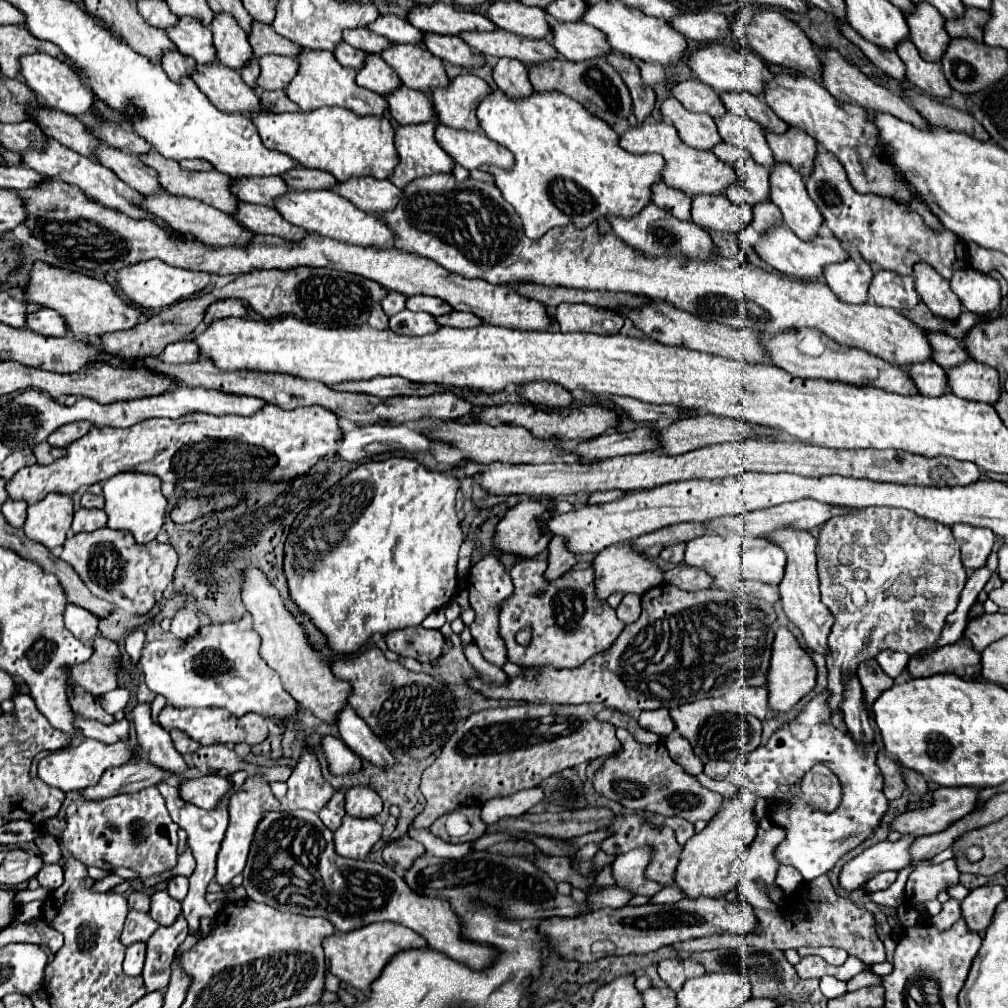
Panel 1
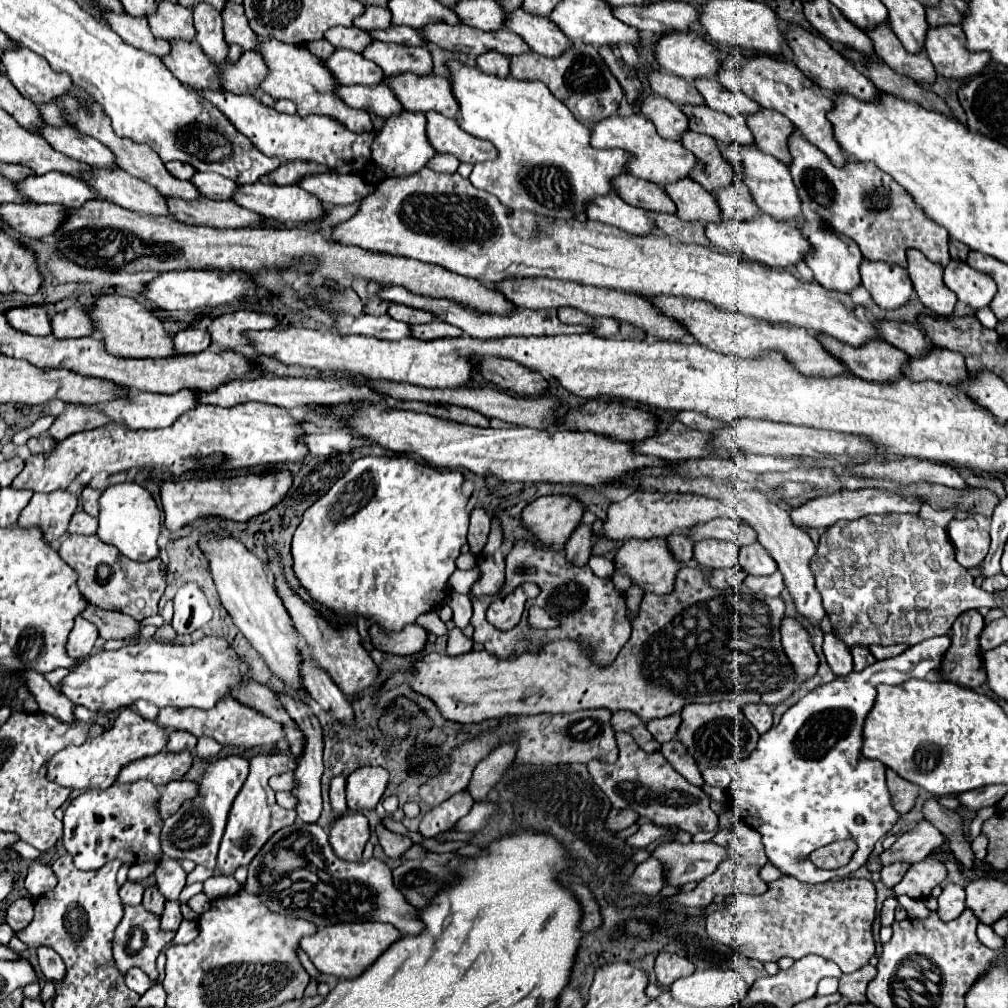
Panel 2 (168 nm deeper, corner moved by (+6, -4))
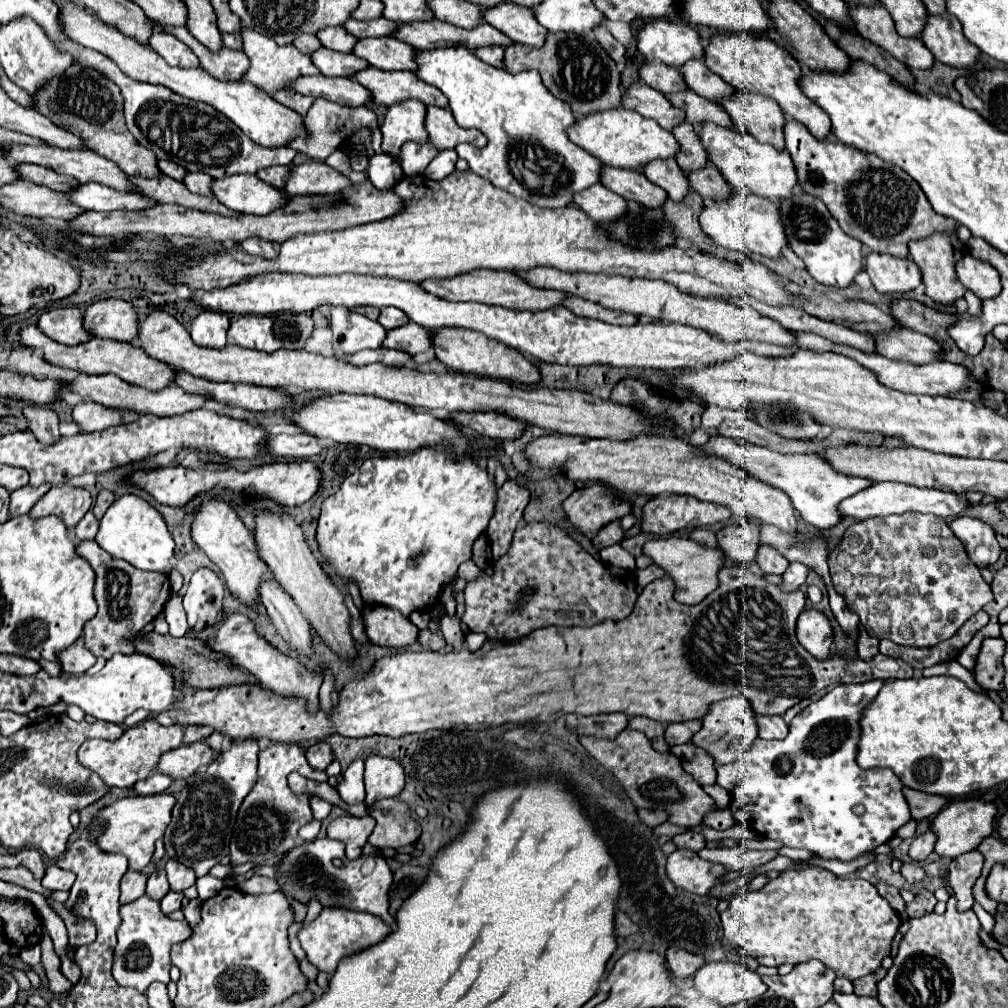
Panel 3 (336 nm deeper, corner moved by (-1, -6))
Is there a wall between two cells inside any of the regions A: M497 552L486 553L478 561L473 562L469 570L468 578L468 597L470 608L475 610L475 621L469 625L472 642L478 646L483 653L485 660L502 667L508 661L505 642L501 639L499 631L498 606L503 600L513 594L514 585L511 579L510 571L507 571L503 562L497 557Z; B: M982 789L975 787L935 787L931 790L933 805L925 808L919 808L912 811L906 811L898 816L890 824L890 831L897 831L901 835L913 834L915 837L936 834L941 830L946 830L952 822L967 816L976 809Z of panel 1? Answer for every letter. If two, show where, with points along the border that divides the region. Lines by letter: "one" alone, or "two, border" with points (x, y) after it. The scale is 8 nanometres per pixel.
A: one
B: one

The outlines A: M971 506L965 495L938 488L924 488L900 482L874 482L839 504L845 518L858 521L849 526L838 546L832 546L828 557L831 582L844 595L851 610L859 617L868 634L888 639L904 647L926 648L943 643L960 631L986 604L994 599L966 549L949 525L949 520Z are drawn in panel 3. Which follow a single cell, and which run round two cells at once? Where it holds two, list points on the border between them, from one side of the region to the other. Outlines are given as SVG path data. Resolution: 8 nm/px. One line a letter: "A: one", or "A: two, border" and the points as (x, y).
A: two, border (948, 520), (931, 513), (907, 511), (898, 514), (872, 516), (858, 521)

